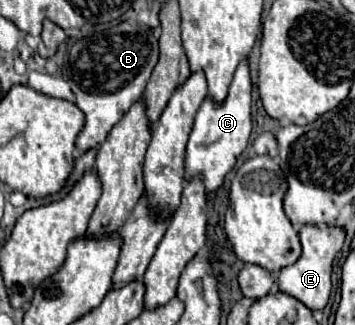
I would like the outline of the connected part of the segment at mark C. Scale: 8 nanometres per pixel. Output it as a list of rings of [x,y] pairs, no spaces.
[[[241,61],[233,81],[229,85],[229,93],[225,101],[213,101],[205,97],[201,103],[195,123],[187,141],[187,175],[189,181],[193,175],[203,175],[203,183],[207,193],[211,195],[225,179],[225,175],[235,167],[235,159],[245,151],[251,135],[251,75],[249,75],[249,61]]]

